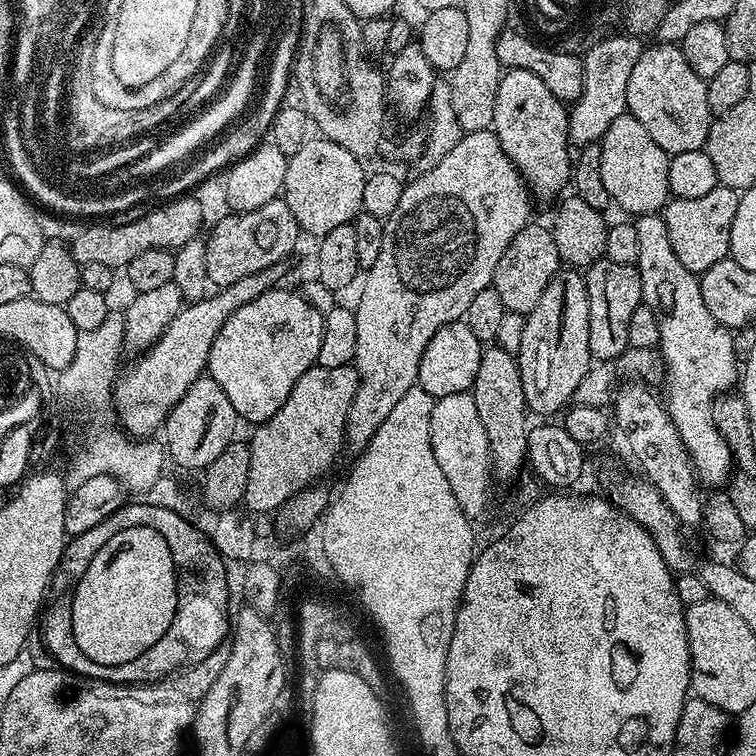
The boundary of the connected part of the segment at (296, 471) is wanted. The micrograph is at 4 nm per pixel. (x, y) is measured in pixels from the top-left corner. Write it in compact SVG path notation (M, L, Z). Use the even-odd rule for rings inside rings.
M352 364L346 366L334 366L333 368L322 368L314 366L298 378L294 390L290 390L290 398L265 424L259 425L250 439L248 449L250 450L250 478L246 478L246 494L242 504L249 513L275 513L283 509L284 505L297 496L305 488L313 487L316 480L323 472L332 468L332 463L340 456L340 451L345 451L346 437L344 427L348 425L348 411L356 397L356 391L360 385L360 375L356 373Z

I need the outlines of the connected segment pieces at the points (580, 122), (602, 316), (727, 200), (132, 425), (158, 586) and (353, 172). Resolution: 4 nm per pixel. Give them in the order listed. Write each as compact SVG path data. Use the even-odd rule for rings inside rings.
M627 36L612 39L612 43L596 48L588 59L588 72L585 76L585 96L580 107L571 105L568 114L568 134L576 146L597 143L610 130L614 118L625 115L623 107L625 80L630 79L629 69L632 60L642 51L642 40L630 40Z
M596 260L584 276L590 302L590 354L593 361L617 360L629 348L630 317L642 302L642 282L635 264Z
M718 186L702 198L672 198L664 205L662 215L666 234L670 234L670 246L674 246L674 254L678 254L678 262L682 262L686 270L699 274L710 270L714 262L729 259L730 226L734 226L739 201L737 189Z
M275 264L258 274L238 278L230 286L213 291L204 300L188 302L158 338L158 342L139 357L137 364L123 369L114 385L114 408L120 415L123 431L133 438L152 438L163 429L164 419L170 410L184 397L186 390L201 376L205 375L210 358L210 346L222 330L222 326L246 302L254 302L263 292L268 292L281 283L286 270L284 264Z
M134 526L134 530L122 530L94 554L94 562L86 566L86 574L74 585L72 596L72 628L74 642L86 654L89 665L101 664L104 668L119 670L122 662L134 662L138 654L146 654L162 639L170 622L176 617L176 567L166 546L166 538L150 526Z
M310 138L298 154L288 157L282 198L286 206L290 206L290 214L294 214L301 233L308 235L309 232L313 238L319 238L334 230L334 226L355 221L362 211L362 186L366 175L366 169L360 164L363 164L361 157L350 154L350 150L338 146L333 140L323 138Z

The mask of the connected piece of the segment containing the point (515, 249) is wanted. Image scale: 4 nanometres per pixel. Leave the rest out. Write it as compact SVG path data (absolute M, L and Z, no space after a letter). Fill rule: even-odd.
M530 222L506 246L506 254L502 254L502 262L492 275L490 285L498 290L498 298L502 298L502 306L509 312L516 312L520 316L527 316L538 306L538 298L542 298L542 290L550 286L550 278L554 278L561 271L562 261L558 254L558 246L554 246L554 238L547 227L536 222Z

